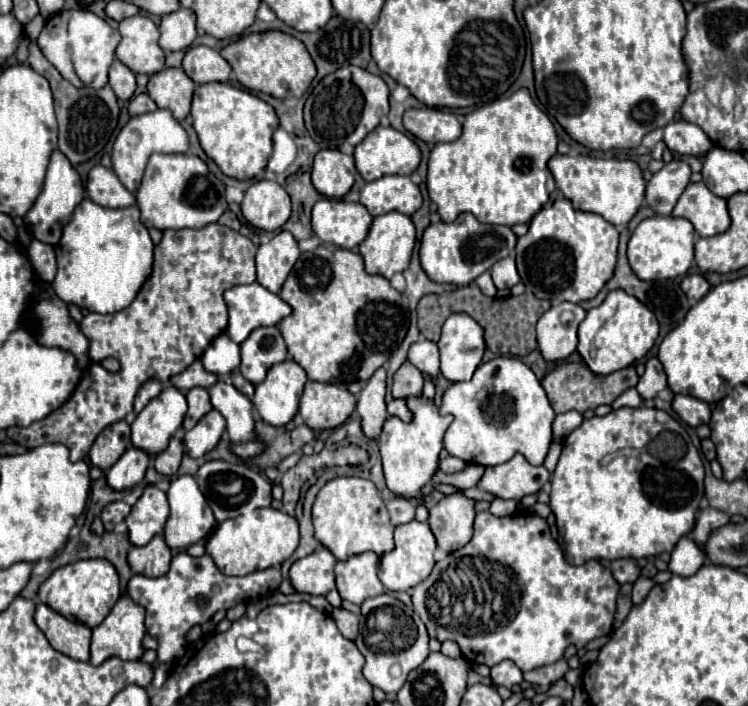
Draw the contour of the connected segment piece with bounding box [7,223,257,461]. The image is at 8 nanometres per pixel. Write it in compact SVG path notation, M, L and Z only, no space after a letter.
M211 223L203 229L181 229L181 231L163 231L161 243L155 247L153 271L143 283L141 291L133 299L133 303L113 315L89 313L81 321L81 331L89 337L91 357L117 357L121 363L119 373L109 373L101 369L97 361L87 367L87 373L81 375L81 381L69 401L61 405L61 409L53 411L49 417L29 425L29 427L9 427L7 435L17 445L33 449L45 443L61 443L71 451L71 461L81 461L87 457L95 437L111 423L127 419L133 413L133 399L147 379L159 379L167 383L173 375L185 371L195 359L203 355L209 343L225 331L227 327L227 305L223 301L223 293L239 283L255 281L255 251L257 247L251 239L239 235L237 231L223 227L219 223Z

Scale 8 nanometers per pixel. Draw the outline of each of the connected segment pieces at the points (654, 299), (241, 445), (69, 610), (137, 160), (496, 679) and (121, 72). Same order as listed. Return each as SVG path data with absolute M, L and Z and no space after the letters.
M625 227L625 229L621 231L621 237L619 237L619 255L617 255L615 273L613 273L613 277L605 283L605 287L603 287L601 293L607 295L607 293L613 291L613 289L623 289L625 293L629 293L629 295L637 297L641 303L645 303L645 305L657 315L657 319L659 319L661 325L671 325L671 323L677 325L677 323L687 315L687 311L691 309L689 299L687 299L685 293L681 291L679 281L671 281L671 279L667 279L667 281L641 281L641 279L635 277L635 273L633 273L631 267L629 267L627 255L625 255L625 249L627 249L627 241L629 241L629 237L631 237L631 231Z
M217 381L213 387L209 387L209 397L211 405L221 411L227 421L227 435L233 453L239 457L253 457L261 453L261 443L257 441L253 427L253 403L225 381Z
M87 559L87 561L65 565L53 571L39 587L41 603L49 605L53 611L61 613L63 617L71 621L79 621L91 629L97 627L109 615L119 595L121 595L121 587L119 587L117 571L105 559Z
M157 109L151 113L131 117L127 121L127 125L119 131L119 135L113 143L111 163L113 163L113 171L117 173L119 181L125 185L125 189L135 193L141 185L141 177L143 177L145 165L147 165L147 159L153 153L185 153L187 149L189 149L189 139L187 139L185 129L173 119L173 115L167 109Z
M501 661L499 665L495 665L491 669L491 679L495 685L513 689L515 685L519 685L523 681L523 673L521 673L521 669L517 669L517 665L513 661Z
M115 59L109 69L109 85L113 87L119 99L129 101L135 93L135 75L129 67L125 67L119 59Z

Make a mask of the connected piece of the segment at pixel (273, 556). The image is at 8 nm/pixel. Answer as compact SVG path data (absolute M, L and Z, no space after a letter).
M273 507L255 509L249 515L241 515L219 523L205 543L207 555L213 557L217 569L225 575L249 575L253 571L269 569L281 565L299 545L299 525L297 519L277 511Z

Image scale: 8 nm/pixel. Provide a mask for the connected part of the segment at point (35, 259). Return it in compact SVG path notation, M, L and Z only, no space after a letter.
M37 239L31 241L31 245L27 247L27 255L29 261L33 265L35 275L43 281L43 283L51 283L55 273L57 273L57 263L55 263L55 251L51 245L45 245Z

